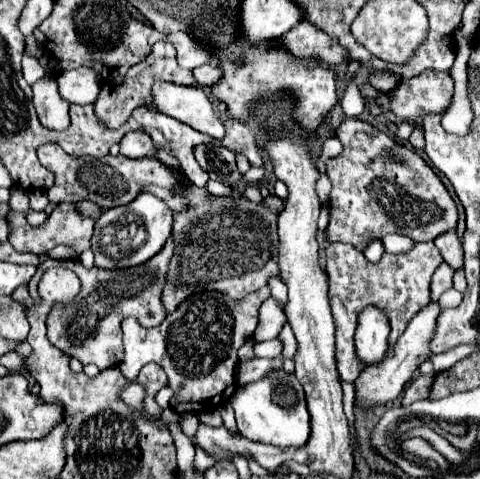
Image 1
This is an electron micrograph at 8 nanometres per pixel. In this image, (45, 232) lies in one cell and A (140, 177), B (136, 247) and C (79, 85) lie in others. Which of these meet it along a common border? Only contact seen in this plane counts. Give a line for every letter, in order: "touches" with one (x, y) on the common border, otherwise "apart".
A: touches (64, 202)
B: touches (92, 234)
C: apart

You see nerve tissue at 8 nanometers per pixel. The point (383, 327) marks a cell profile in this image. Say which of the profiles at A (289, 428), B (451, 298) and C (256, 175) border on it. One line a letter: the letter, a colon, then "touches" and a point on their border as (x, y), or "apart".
A: apart
B: apart
C: apart

